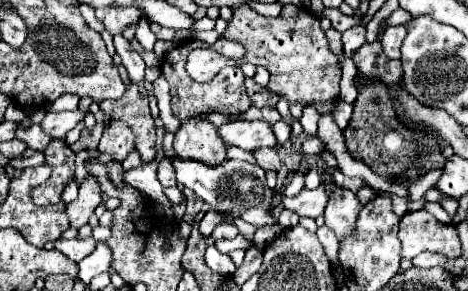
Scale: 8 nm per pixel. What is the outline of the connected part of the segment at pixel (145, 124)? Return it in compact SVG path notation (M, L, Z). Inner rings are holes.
M131 81L121 99L105 99L99 103L99 107L109 119L123 121L131 127L135 147L145 163L151 163L157 157L155 125L149 111L149 101L145 95L141 95L141 91L137 91L137 83Z

